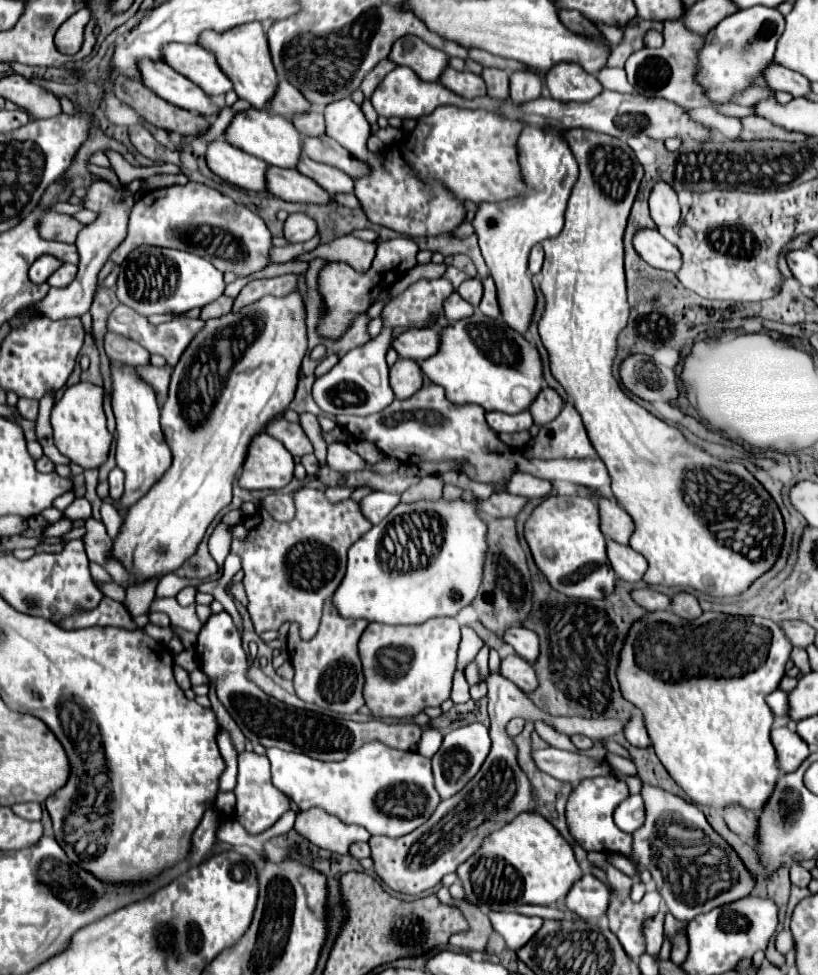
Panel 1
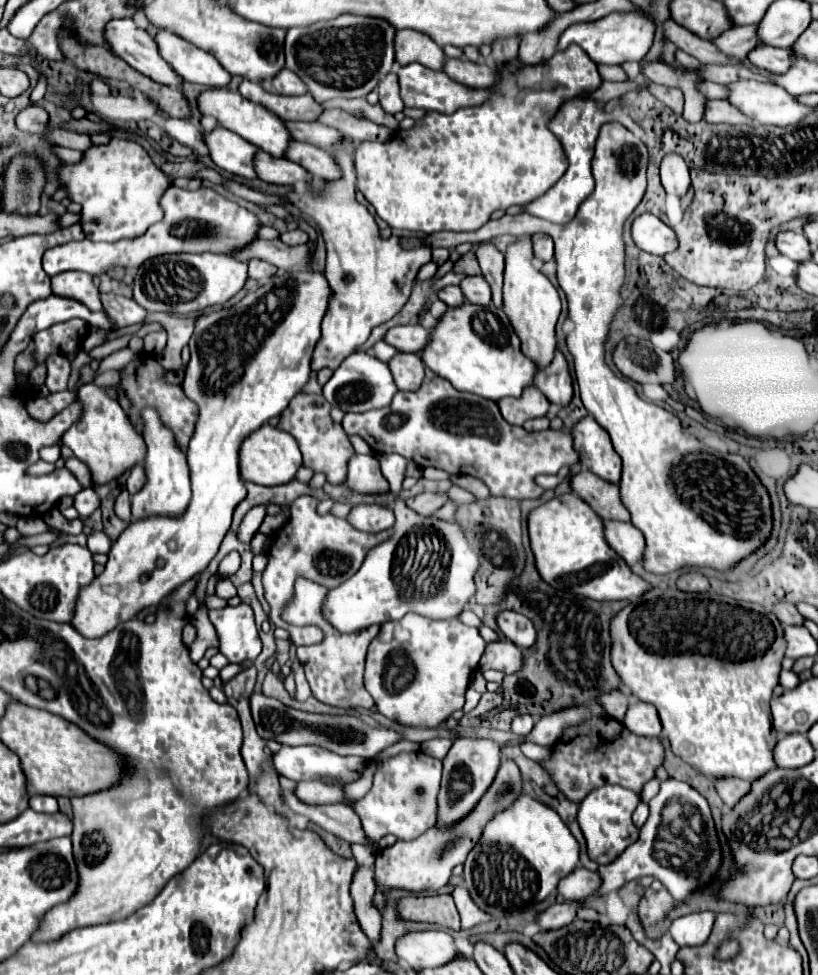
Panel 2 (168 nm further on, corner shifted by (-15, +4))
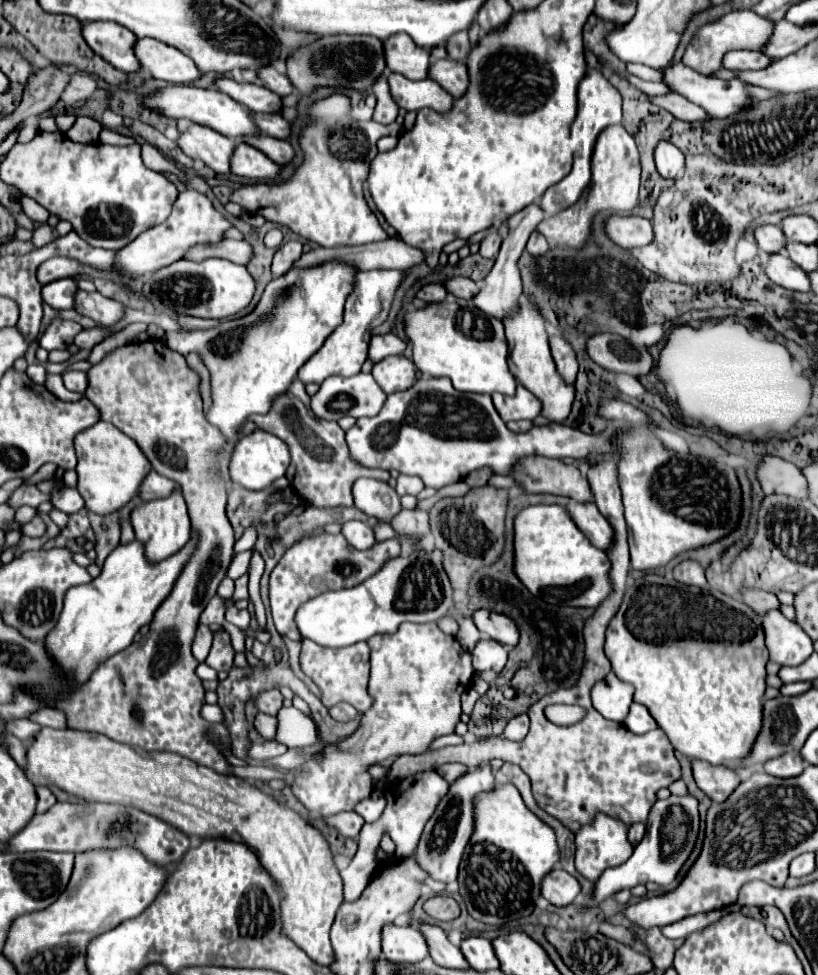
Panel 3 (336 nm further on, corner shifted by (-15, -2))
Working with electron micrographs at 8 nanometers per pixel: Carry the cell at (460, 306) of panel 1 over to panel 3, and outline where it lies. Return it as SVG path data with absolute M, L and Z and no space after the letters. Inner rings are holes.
M428 284L418 292L418 298L426 300L426 302L444 302L446 296L448 296L448 292L442 284Z

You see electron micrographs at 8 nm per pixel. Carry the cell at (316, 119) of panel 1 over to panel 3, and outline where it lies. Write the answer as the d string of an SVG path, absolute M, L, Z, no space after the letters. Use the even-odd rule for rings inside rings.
M222 78L216 82L216 86L232 96L236 102L246 106L250 112L266 112L266 114L280 114L282 112L282 98L274 92L266 90L260 84L238 84L234 80Z

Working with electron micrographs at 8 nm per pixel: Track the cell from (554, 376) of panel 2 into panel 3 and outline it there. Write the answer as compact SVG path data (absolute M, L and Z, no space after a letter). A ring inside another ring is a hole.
M552 334L550 348L552 348L552 358L556 362L558 374L564 378L564 382L568 386L572 386L576 380L576 372L578 372L578 362L576 362L576 354L574 354L572 346L562 336Z

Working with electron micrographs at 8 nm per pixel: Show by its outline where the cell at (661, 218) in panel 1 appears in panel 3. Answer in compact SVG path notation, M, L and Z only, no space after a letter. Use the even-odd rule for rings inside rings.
M660 142L654 152L656 168L662 178L678 180L684 174L684 154L670 142Z

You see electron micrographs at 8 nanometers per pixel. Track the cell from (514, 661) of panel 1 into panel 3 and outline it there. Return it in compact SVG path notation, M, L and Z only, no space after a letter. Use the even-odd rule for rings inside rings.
M484 638L472 650L472 664L474 664L474 670L478 672L494 670L496 674L500 674L506 662L508 662L508 650L496 640Z

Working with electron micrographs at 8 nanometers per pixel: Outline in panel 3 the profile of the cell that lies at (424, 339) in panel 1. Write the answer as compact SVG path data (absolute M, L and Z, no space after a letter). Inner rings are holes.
M384 334L384 336L372 336L370 340L370 348L368 348L368 356L374 362L380 362L388 356L394 354L402 354L408 348L408 342L404 342L402 338L398 338L396 334Z

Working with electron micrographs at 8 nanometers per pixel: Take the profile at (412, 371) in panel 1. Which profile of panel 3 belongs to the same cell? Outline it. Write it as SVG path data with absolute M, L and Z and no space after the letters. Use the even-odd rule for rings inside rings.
M388 356L374 364L372 376L386 394L412 388L416 382L416 366L404 356Z

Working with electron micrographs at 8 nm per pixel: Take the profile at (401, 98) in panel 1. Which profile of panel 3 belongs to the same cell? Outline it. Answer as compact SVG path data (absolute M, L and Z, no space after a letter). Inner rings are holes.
M390 74L388 76L390 92L394 102L404 108L404 110L422 110L422 108L432 108L440 114L450 112L454 104L454 96L450 96L438 82L432 78L426 80L408 80L400 74Z

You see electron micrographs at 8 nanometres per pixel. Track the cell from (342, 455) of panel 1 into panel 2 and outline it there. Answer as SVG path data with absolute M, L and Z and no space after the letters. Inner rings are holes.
M356 454L348 466L348 488L358 494L388 494L388 480L382 476L374 456Z

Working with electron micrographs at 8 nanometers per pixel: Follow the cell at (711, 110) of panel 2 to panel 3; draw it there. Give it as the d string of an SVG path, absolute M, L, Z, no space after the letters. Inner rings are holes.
M680 94L650 96L650 102L666 108L670 114L674 114L676 118L680 118L684 122L698 122L698 120L710 120L712 118L712 116L708 116L708 112L704 112L704 108L700 108L698 104L692 104L690 100L686 100Z

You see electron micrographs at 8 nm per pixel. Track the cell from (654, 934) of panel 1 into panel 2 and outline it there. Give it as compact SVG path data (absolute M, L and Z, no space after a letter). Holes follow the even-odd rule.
M652 888L644 890L640 898L638 914L646 926L648 938L656 938L666 930L664 918L666 918L666 912L672 908L674 908L674 898L666 890L658 890L658 892Z

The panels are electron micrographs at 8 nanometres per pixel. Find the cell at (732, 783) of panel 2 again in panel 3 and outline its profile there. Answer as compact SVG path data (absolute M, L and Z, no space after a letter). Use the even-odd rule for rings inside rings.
M700 760L692 762L692 770L698 788L708 794L714 802L724 802L732 794L732 790L736 790L742 782L734 770L724 766L712 766Z

